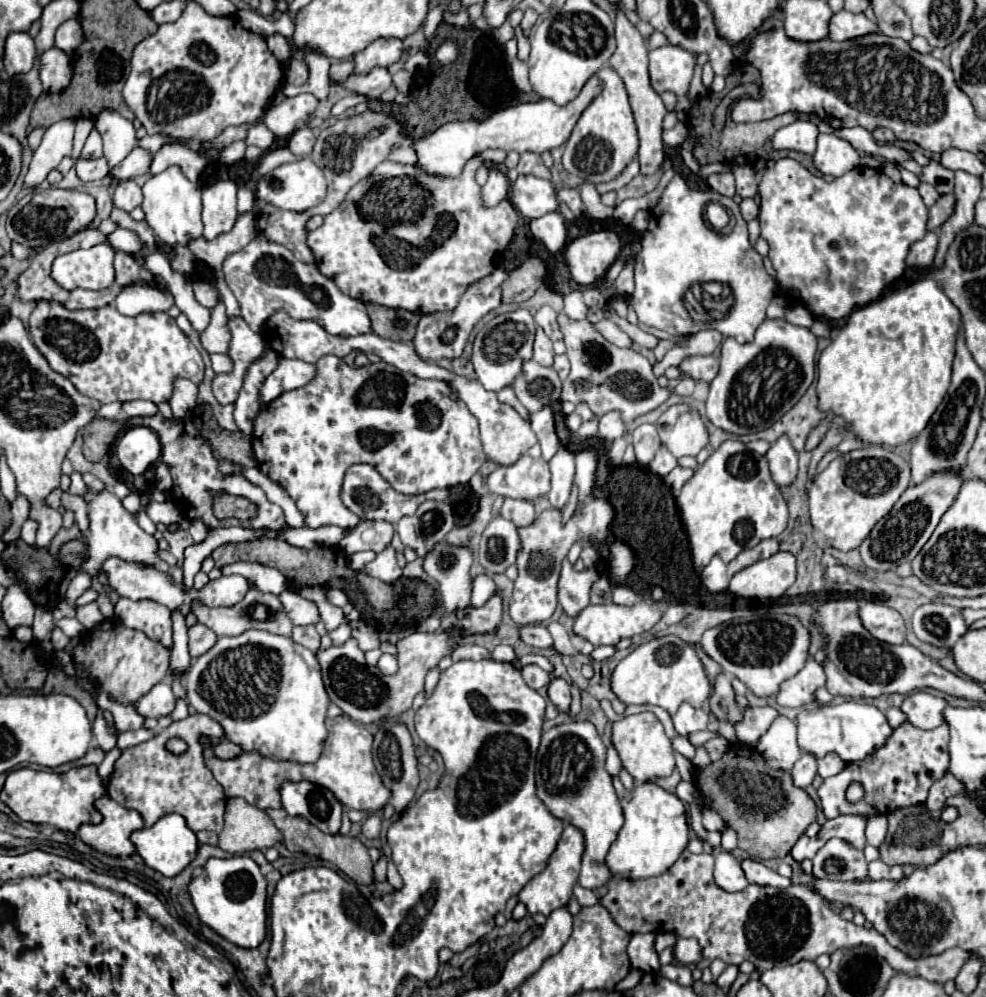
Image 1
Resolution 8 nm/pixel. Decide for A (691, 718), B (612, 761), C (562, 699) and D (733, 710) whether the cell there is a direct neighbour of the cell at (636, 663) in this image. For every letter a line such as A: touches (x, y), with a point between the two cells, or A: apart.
A: touches (687, 703)
B: apart
C: apart
D: touches (711, 692)

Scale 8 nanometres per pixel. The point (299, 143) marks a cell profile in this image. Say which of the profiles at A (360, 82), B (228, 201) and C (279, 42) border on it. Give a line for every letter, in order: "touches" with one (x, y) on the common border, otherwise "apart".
A: apart
B: apart
C: apart

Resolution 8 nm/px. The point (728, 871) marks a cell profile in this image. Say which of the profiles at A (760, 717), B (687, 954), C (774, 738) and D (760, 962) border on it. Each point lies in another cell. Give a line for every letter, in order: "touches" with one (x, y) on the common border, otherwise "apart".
A: apart
B: apart
C: apart
D: touches (719, 885)

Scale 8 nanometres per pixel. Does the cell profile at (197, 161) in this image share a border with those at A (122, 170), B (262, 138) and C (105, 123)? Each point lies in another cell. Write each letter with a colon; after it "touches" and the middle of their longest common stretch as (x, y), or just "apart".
A: touches (150, 162)
B: apart
C: touches (164, 145)

